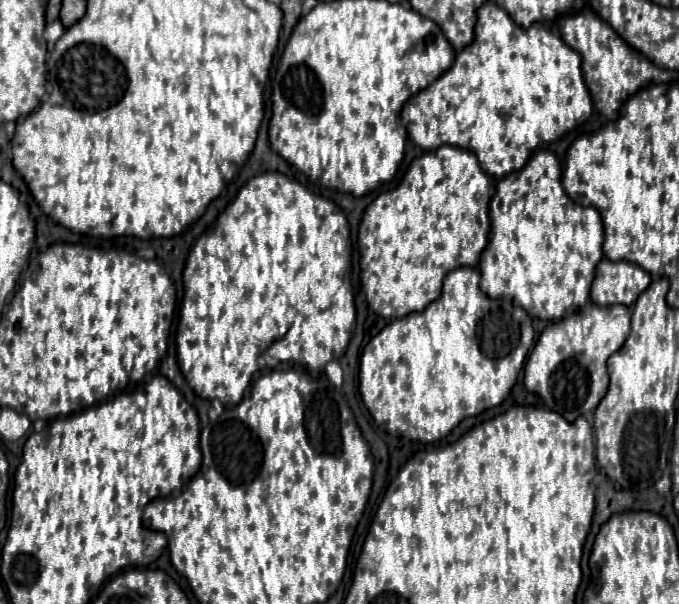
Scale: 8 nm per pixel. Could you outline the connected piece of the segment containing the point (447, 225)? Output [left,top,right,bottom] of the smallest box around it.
[359,145,493,321]

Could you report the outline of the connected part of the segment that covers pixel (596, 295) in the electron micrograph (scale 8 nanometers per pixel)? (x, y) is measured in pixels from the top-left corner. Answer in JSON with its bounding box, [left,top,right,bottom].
[591,257,651,305]

